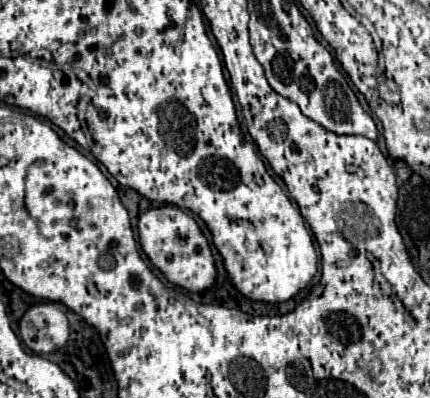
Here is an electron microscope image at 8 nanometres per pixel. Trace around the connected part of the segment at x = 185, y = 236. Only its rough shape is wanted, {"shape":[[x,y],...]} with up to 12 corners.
{"shape":[[177,206],[139,216],[139,244],[191,292],[217,272],[197,222]]}

